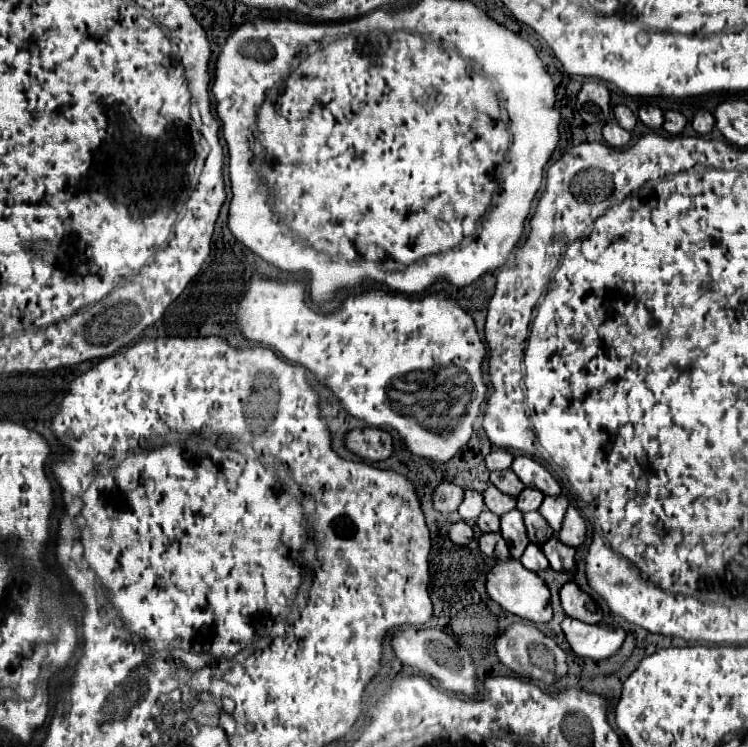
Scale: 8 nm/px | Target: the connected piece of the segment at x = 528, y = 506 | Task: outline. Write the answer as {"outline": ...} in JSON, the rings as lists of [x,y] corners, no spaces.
{"outline":[[[525,489],[519,497],[517,497],[517,509],[521,513],[529,513],[529,511],[537,511],[543,503],[545,495],[537,489]]]}

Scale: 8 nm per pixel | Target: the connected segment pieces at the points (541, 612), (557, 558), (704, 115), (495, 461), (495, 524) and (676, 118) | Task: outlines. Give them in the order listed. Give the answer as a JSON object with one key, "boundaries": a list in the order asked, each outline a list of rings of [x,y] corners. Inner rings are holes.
{"boundaries":[[[[497,561],[497,565],[487,573],[487,593],[493,601],[497,601],[505,611],[519,615],[521,619],[533,621],[533,623],[549,623],[553,619],[553,609],[549,601],[549,589],[537,573],[531,573],[525,569],[519,561]]],[[[555,535],[547,539],[547,543],[541,545],[545,557],[549,559],[549,565],[553,571],[565,571],[575,573],[575,549],[561,543]]],[[[699,111],[693,119],[693,129],[699,135],[709,135],[713,131],[713,125],[715,125],[715,117],[709,111]]],[[[497,449],[497,451],[493,451],[493,453],[489,453],[485,457],[485,463],[487,463],[487,469],[489,471],[503,471],[503,469],[509,469],[511,467],[513,455],[509,451]]],[[[485,509],[485,511],[479,515],[477,525],[479,525],[479,529],[481,529],[483,533],[487,533],[487,531],[499,531],[499,517],[497,517],[495,513],[491,513],[491,511]]],[[[667,111],[665,113],[665,123],[663,123],[663,129],[671,135],[679,135],[687,125],[687,119],[679,113],[679,111]]]]}

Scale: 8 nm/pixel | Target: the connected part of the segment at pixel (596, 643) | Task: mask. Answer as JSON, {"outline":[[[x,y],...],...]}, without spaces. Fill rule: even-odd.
{"outline":[[[567,617],[561,627],[571,649],[577,655],[589,657],[593,661],[601,661],[615,655],[625,641],[625,631],[621,627],[585,625],[571,617]]]}

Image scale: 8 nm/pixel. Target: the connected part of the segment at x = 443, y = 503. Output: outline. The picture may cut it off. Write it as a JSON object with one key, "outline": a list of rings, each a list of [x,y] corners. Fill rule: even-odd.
{"outline":[[[441,483],[435,493],[433,493],[433,501],[435,501],[435,509],[439,513],[453,513],[457,511],[457,507],[461,505],[465,495],[465,489],[453,483]]]}

